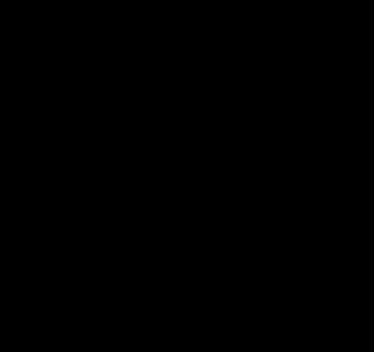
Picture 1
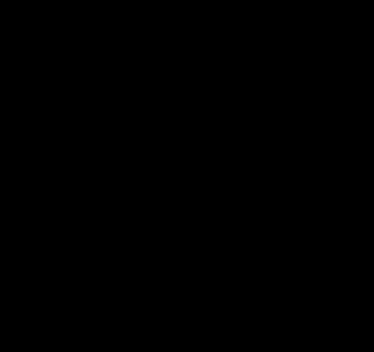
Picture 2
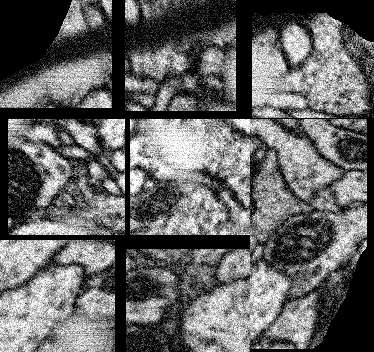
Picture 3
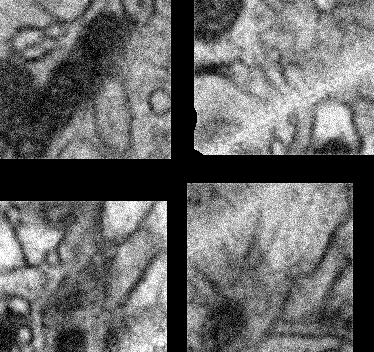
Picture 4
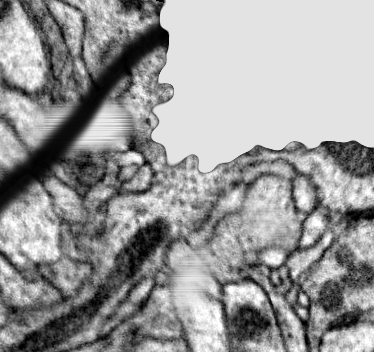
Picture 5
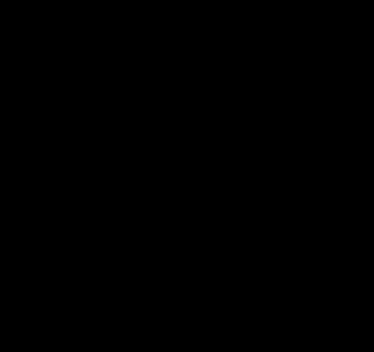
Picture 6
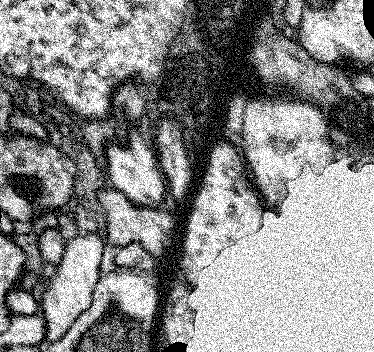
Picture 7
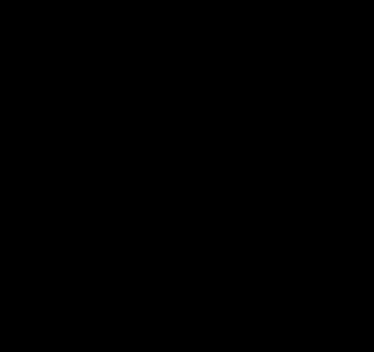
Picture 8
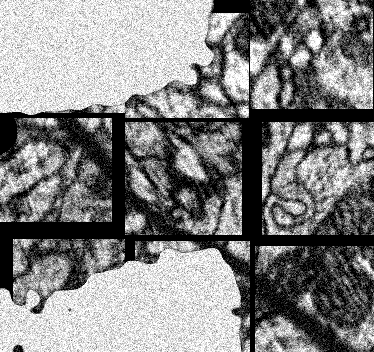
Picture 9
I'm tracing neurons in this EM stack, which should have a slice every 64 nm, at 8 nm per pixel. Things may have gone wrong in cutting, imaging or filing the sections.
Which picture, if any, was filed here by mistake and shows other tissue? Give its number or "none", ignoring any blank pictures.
7

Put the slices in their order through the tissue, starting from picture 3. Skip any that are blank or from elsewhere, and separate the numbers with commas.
3, 9, 4, 5

